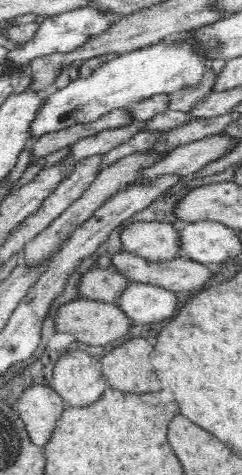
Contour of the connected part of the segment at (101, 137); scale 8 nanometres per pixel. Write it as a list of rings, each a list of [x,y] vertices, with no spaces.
[[[138,120],[138,122],[133,121],[126,128],[98,132],[94,136],[80,139],[71,146],[72,152],[68,155],[68,158],[73,158],[75,164],[78,164],[78,162],[82,162],[84,158],[90,158],[90,156],[104,156],[126,140],[133,138],[138,132],[143,131],[146,126],[147,122]]]

